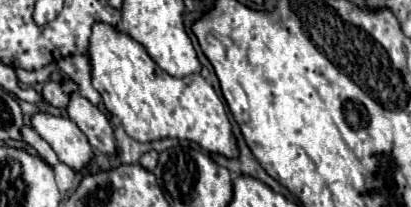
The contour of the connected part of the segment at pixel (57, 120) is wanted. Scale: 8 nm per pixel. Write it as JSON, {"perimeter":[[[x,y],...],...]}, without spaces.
{"perimeter":[[[39,112],[31,118],[31,122],[37,134],[51,144],[63,164],[67,164],[75,172],[91,164],[93,148],[73,120]]]}

